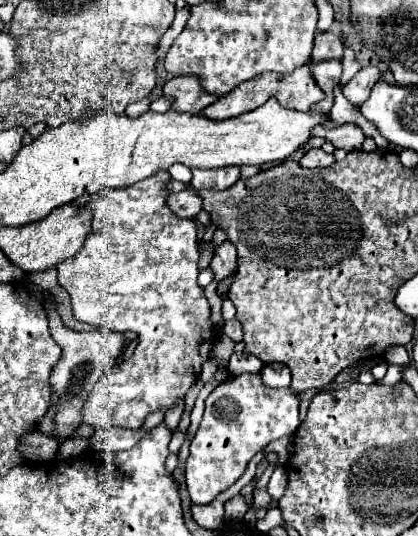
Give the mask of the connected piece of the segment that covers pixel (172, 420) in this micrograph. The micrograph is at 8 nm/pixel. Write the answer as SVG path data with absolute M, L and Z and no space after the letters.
M179 402L173 410L169 410L167 414L165 414L165 426L169 426L169 430L175 430L177 428L177 424L179 424L179 418L181 418L181 414L183 414L183 402Z

